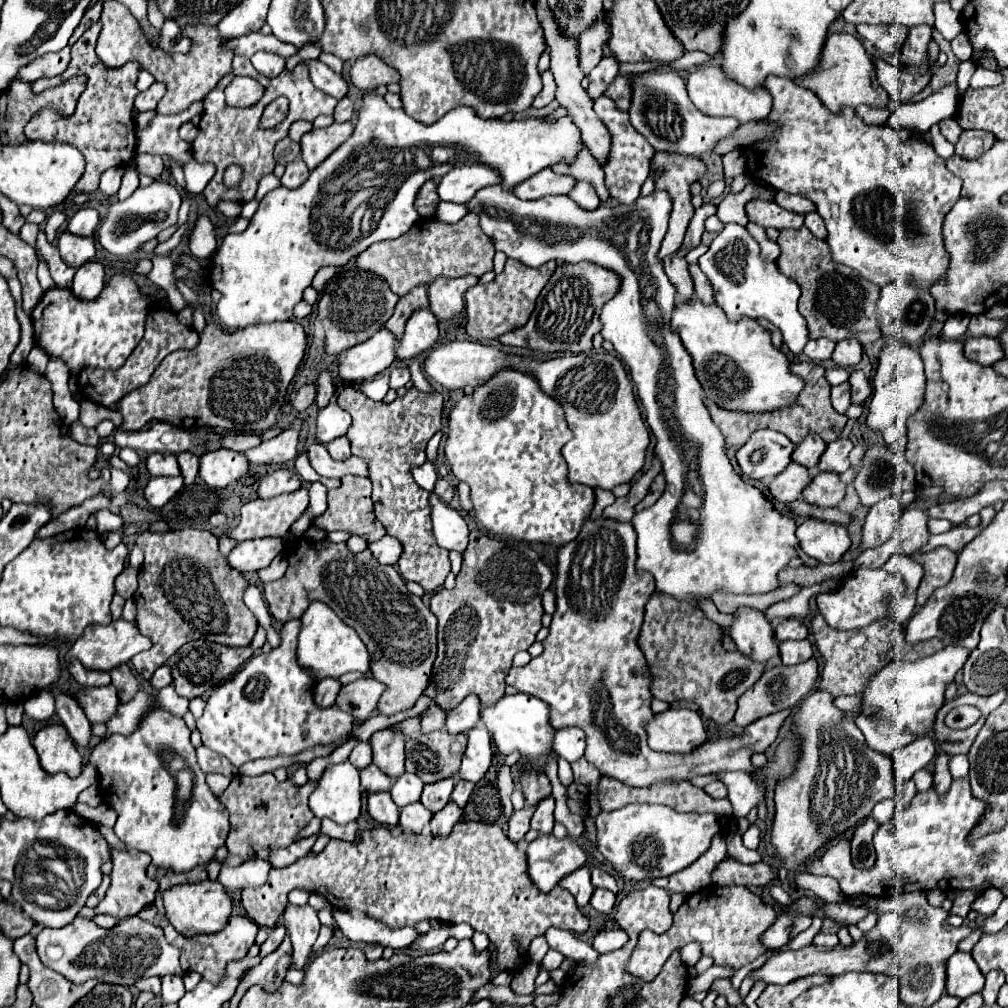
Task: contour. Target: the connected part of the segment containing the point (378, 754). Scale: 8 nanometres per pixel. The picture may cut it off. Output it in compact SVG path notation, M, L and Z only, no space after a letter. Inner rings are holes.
M378 730L370 738L376 766L390 778L404 774L404 734L400 730Z

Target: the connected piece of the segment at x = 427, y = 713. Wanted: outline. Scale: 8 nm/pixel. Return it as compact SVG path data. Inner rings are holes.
M428 706L422 714L420 714L420 730L422 734L434 732L434 730L442 730L444 728L444 720L446 720L446 710L438 708L438 706Z

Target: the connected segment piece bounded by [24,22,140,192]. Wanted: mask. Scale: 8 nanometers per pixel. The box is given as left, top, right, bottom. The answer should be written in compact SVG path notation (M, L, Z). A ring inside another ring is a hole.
M94 22L82 36L80 40L72 46L72 60L68 68L56 76L56 78L40 78L32 82L32 90L46 90L52 86L58 86L66 82L72 76L86 74L88 76L88 86L84 94L78 100L76 112L72 116L64 116L54 108L44 108L38 112L38 116L32 116L32 120L24 126L24 136L28 140L64 140L68 144L74 144L86 158L86 172L76 184L76 192L94 192L98 190L100 174L108 168L124 168L130 164L136 152L136 136L134 136L134 120L132 120L132 110L134 110L134 96L138 94L136 90L136 78L140 64L128 62L122 68L108 68L100 62L96 56L96 40L100 34L100 22Z

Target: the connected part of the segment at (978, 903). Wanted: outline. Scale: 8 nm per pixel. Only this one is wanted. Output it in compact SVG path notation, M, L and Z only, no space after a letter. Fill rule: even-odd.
M988 888L982 896L978 896L974 902L972 902L972 910L976 910L978 914L984 914L984 916L988 916L988 914L994 914L996 912L996 908L1000 906L1000 902L1004 900L1004 896L1002 896L1002 892L998 890L998 888Z

